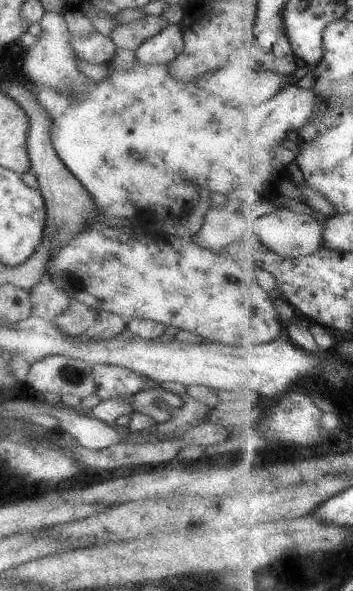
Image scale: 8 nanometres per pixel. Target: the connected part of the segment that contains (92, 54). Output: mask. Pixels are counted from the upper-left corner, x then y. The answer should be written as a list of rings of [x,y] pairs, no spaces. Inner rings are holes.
[[[96,32],[79,38],[75,34],[71,35],[72,47],[75,54],[88,63],[96,65],[111,65],[117,52],[117,45],[110,36]]]

